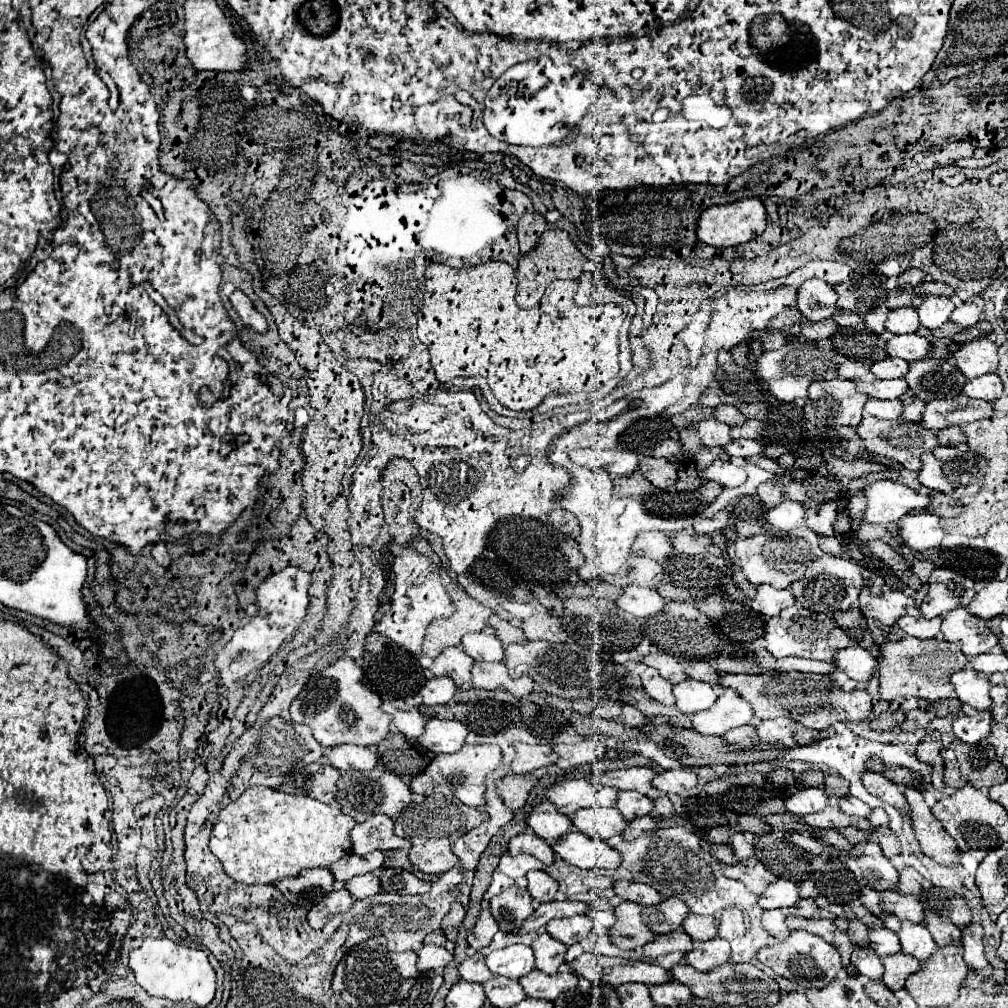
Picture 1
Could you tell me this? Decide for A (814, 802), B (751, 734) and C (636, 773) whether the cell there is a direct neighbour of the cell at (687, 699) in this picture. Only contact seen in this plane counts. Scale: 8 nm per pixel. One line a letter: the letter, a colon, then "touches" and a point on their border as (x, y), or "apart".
A: apart
B: apart
C: apart

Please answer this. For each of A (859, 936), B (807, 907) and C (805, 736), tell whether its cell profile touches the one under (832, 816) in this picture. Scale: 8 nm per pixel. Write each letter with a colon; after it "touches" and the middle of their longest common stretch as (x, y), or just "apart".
A: apart
B: apart
C: apart

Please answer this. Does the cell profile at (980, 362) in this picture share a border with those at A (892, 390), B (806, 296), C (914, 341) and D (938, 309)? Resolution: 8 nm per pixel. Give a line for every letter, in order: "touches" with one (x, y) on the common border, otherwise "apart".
A: apart
B: apart
C: apart
D: apart

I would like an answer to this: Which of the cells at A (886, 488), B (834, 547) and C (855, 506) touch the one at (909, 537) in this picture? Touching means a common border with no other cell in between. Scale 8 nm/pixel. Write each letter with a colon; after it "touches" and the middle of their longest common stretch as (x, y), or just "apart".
A: touches (907, 514)
B: apart
C: apart

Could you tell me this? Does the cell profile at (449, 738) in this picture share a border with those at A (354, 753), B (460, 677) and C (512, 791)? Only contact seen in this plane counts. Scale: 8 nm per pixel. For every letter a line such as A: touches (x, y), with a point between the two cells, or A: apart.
A: apart
B: apart
C: apart

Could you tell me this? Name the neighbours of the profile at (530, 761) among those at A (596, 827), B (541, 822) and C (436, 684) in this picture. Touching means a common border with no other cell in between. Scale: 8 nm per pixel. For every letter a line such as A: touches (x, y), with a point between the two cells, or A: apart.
A: apart
B: apart
C: apart

